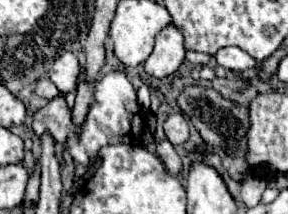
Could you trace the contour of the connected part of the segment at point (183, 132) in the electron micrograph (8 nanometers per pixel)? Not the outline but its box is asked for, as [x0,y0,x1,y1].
[165,113,189,145]

